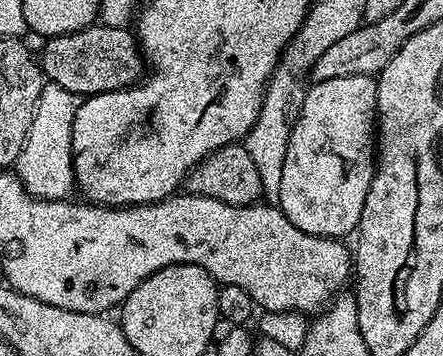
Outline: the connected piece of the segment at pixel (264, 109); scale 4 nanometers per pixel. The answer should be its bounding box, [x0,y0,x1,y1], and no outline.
[244,19,313,200]

